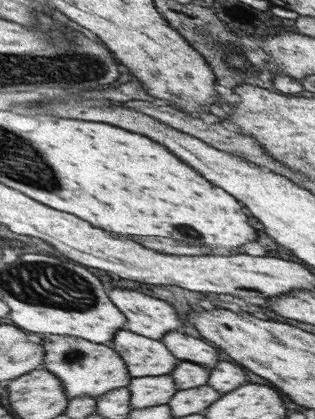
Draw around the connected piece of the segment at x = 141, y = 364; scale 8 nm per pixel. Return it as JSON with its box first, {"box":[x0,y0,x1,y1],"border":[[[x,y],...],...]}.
{"box":[109,330,179,376],"border":[[[119,330],[117,338],[109,341],[125,362],[129,362],[129,374],[139,376],[161,376],[169,374],[179,362],[159,340],[151,340],[129,330]]]}

